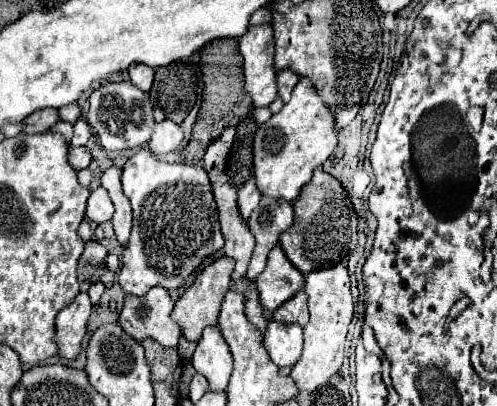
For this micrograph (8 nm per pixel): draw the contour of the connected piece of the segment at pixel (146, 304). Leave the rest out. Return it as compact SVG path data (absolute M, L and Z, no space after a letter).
M153 287L145 297L127 295L123 311L119 315L119 325L135 341L145 337L155 339L163 347L177 347L181 329L171 321L173 299L165 287Z

